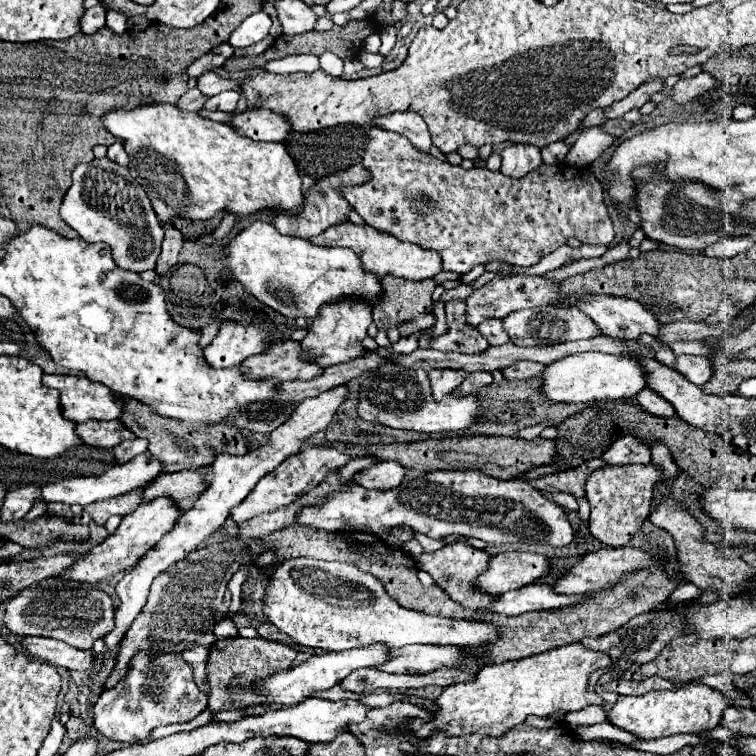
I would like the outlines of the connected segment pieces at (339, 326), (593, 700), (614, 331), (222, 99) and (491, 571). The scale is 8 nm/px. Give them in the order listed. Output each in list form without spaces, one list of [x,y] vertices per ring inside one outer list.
[[[339,300],[333,306],[323,306],[321,314],[313,320],[307,336],[301,340],[303,360],[313,360],[321,368],[329,368],[347,360],[357,358],[365,352],[361,340],[367,336],[367,328],[371,324],[371,304],[363,304],[357,300]]]
[[[567,644],[567,646],[559,646],[553,648],[551,652],[543,652],[543,654],[535,654],[529,658],[521,658],[521,660],[509,660],[503,664],[487,664],[479,670],[477,678],[473,682],[467,684],[453,684],[449,688],[445,688],[445,692],[437,698],[439,710],[431,712],[433,720],[431,722],[421,722],[419,718],[409,720],[405,730],[411,730],[417,738],[427,738],[433,730],[441,730],[447,736],[467,736],[467,734],[481,734],[481,736],[491,736],[491,738],[499,738],[503,734],[507,734],[509,728],[515,728],[519,724],[525,722],[527,716],[535,714],[535,716],[553,716],[557,712],[567,714],[567,712],[575,712],[581,710],[585,706],[591,704],[599,704],[605,706],[603,698],[595,692],[589,692],[589,678],[595,670],[599,668],[609,668],[611,666],[611,658],[605,652],[593,652],[583,648],[583,644]]]
[[[589,294],[589,298],[577,306],[597,322],[601,334],[619,340],[635,340],[643,334],[657,338],[663,326],[653,312],[631,298]]]
[[[221,92],[205,102],[205,110],[221,110],[221,112],[235,112],[239,100],[239,92]]]
[[[503,552],[491,558],[489,568],[479,576],[479,590],[503,594],[537,582],[549,574],[549,558],[533,552]]]

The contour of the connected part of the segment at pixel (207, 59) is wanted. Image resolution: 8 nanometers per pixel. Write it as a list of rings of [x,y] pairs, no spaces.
[[[207,52],[207,54],[201,56],[199,60],[195,60],[195,64],[191,64],[189,68],[185,68],[185,74],[197,78],[199,74],[209,72],[209,70],[213,70],[213,68],[217,68],[217,66],[223,66],[223,64],[225,64],[225,58],[223,58],[223,56],[217,56],[217,54],[213,54],[213,52]]]

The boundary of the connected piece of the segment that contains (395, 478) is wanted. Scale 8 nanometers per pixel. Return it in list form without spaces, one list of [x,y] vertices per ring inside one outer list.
[[[391,460],[391,462],[379,462],[359,470],[355,474],[355,482],[369,490],[391,490],[403,482],[405,474],[407,470],[399,462]]]

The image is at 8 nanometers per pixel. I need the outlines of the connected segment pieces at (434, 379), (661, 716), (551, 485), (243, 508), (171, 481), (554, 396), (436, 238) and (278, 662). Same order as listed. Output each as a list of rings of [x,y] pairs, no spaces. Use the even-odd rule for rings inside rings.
[[[449,368],[447,370],[431,370],[429,378],[431,378],[433,396],[437,400],[441,400],[443,396],[453,392],[467,378],[467,372],[465,370],[449,370]]]
[[[687,682],[677,690],[653,690],[643,696],[619,696],[615,706],[607,712],[607,722],[635,734],[641,740],[665,738],[671,734],[697,734],[711,730],[721,722],[723,710],[727,708],[725,694],[705,686]]]
[[[595,458],[591,462],[585,462],[579,468],[567,470],[567,472],[557,472],[557,474],[547,474],[539,480],[531,480],[531,486],[541,490],[541,492],[569,492],[575,498],[585,498],[585,482],[589,474],[593,474],[599,468],[605,468],[607,462],[603,458]]]
[[[307,444],[301,450],[301,456],[295,454],[291,458],[287,458],[283,464],[279,464],[273,472],[269,472],[267,476],[263,476],[263,480],[259,480],[259,484],[253,488],[253,492],[235,508],[231,508],[231,518],[241,524],[245,520],[251,520],[257,514],[265,514],[265,512],[275,512],[281,506],[287,506],[291,502],[295,502],[299,496],[311,492],[315,486],[319,486],[329,472],[341,468],[345,462],[349,462],[349,456],[345,456],[343,452],[339,452],[333,446],[311,446]]]
[[[175,472],[175,474],[163,474],[159,480],[143,488],[143,500],[153,500],[155,496],[169,496],[175,502],[179,502],[179,508],[191,508],[195,504],[195,496],[207,488],[207,480],[203,480],[201,472]]]
[[[581,352],[561,358],[547,366],[541,392],[553,402],[593,402],[593,400],[625,400],[647,388],[645,368],[629,356],[613,356],[599,352]]]
[[[381,128],[369,132],[363,168],[369,170],[369,180],[359,186],[343,188],[343,198],[351,202],[351,208],[365,220],[365,224],[389,232],[399,240],[419,244],[421,248],[437,250],[443,256],[445,272],[467,274],[473,266],[491,260],[509,262],[513,266],[533,266],[545,254],[563,246],[569,238],[577,238],[581,244],[609,246],[615,236],[603,200],[603,188],[591,170],[577,170],[565,164],[541,164],[519,180],[481,166],[465,170],[419,152],[405,136]]]
[[[229,638],[218,639],[209,648],[209,660],[207,660],[207,676],[209,676],[209,684],[211,684],[211,694],[208,698],[208,709],[211,712],[223,710],[247,710],[253,706],[271,706],[273,700],[267,698],[258,698],[250,694],[251,686],[255,685],[255,681],[259,678],[267,678],[279,670],[289,670],[293,660],[297,656],[295,648],[277,644],[277,642],[269,642],[265,638]],[[235,680],[239,680],[241,684],[240,693],[231,696],[227,689]]]

